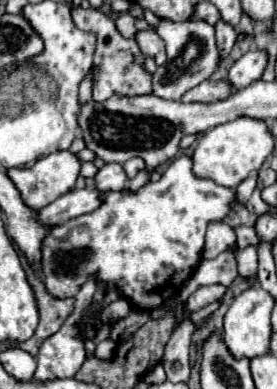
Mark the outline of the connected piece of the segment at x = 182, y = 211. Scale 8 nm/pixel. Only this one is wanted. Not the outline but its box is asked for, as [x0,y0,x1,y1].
[42,155,236,311]

